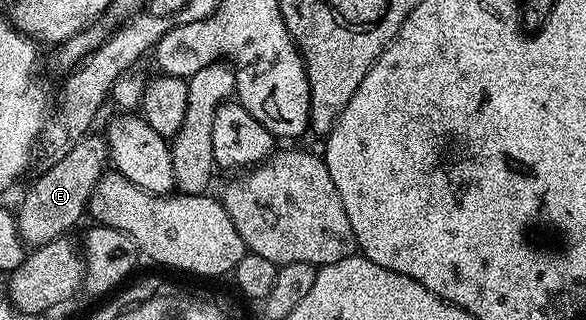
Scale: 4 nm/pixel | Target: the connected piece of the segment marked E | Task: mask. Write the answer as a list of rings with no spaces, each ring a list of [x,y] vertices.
[[[84,136],[66,154],[56,158],[55,163],[28,189],[20,207],[17,207],[17,226],[26,246],[36,247],[53,242],[68,234],[69,229],[81,217],[84,218],[90,195],[106,172],[109,161],[108,142],[102,136],[93,136]]]

